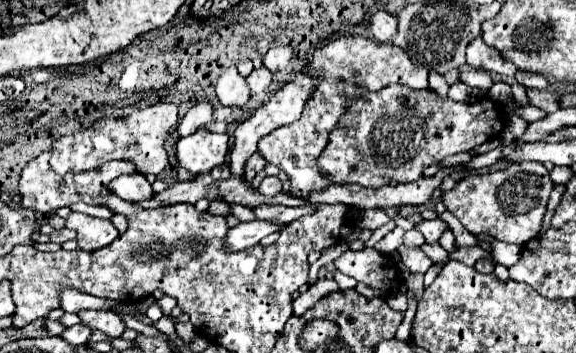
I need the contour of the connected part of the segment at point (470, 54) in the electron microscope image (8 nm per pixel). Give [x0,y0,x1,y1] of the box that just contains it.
[466,37,517,77]

